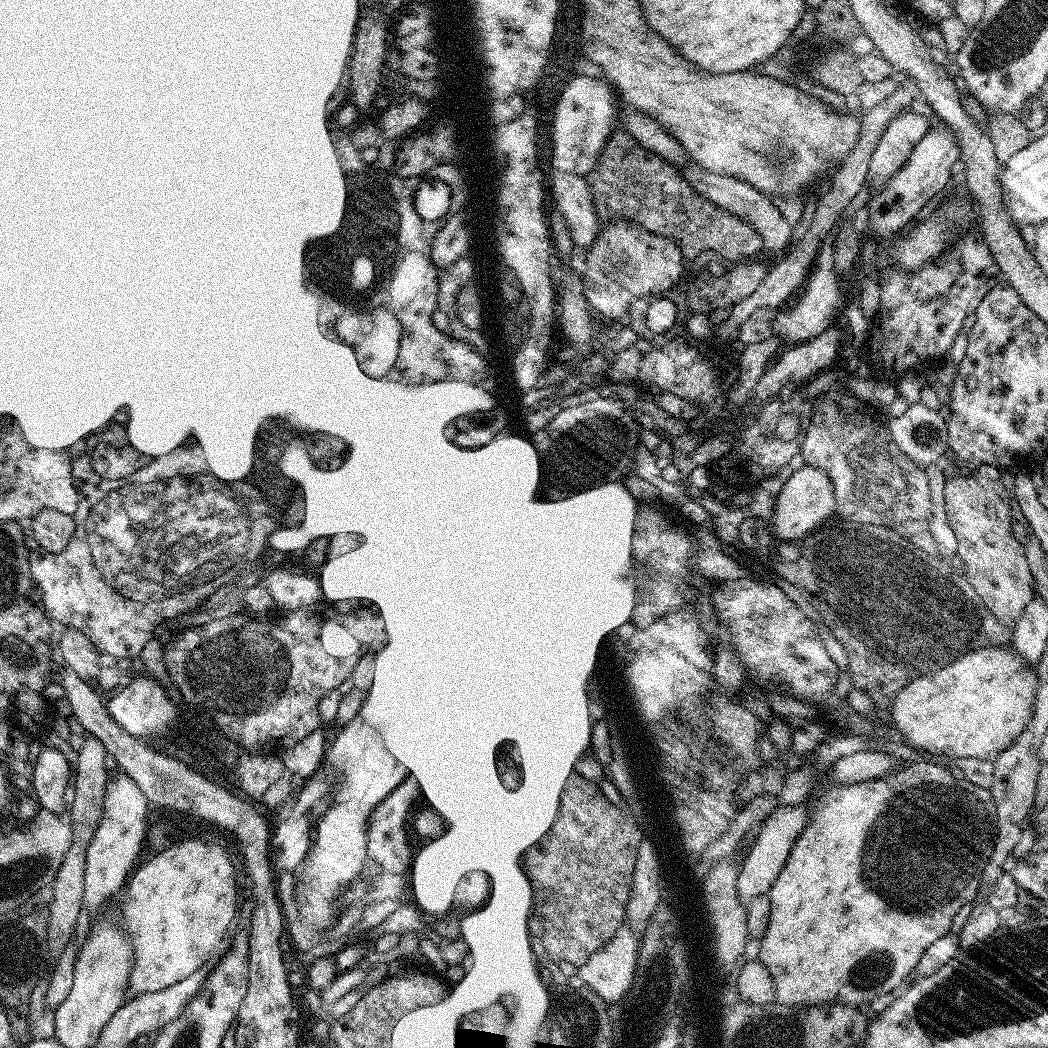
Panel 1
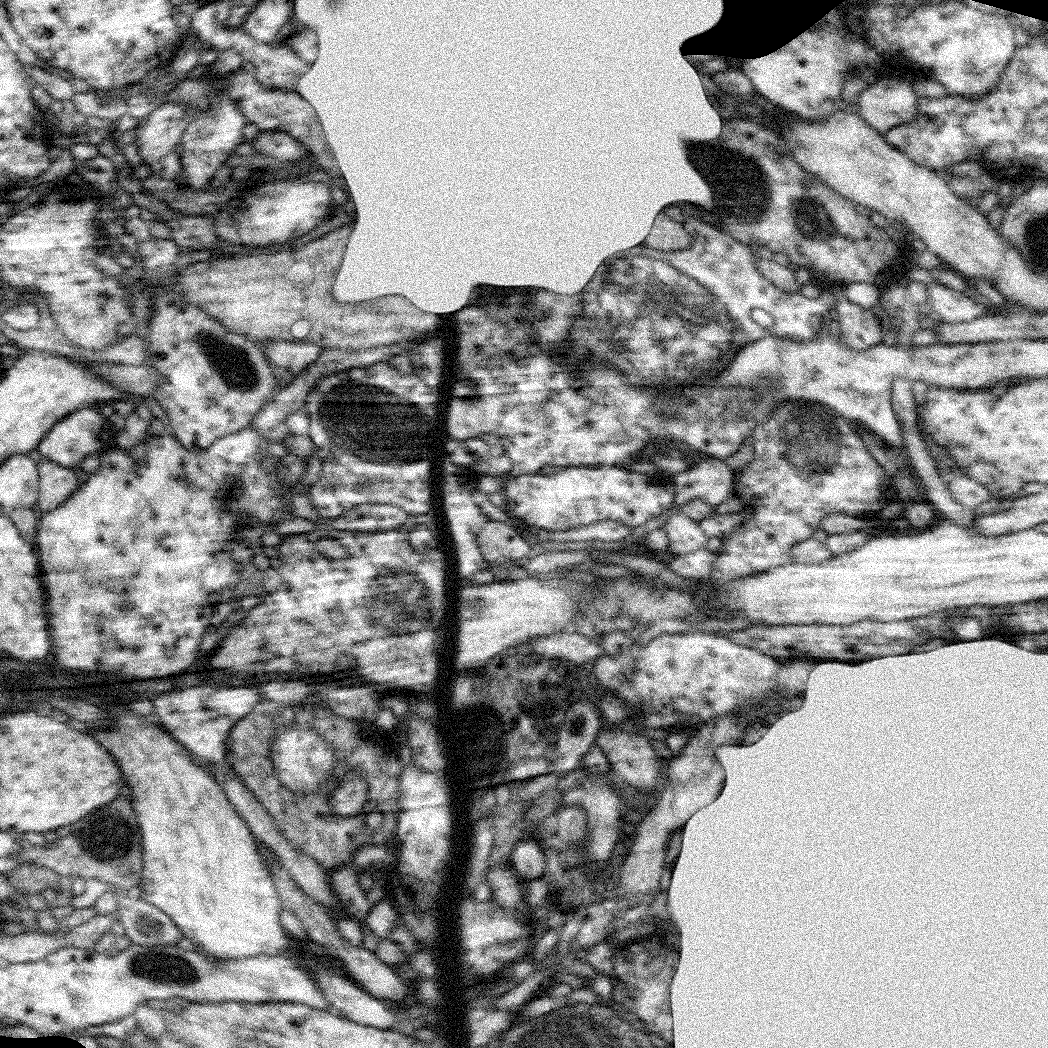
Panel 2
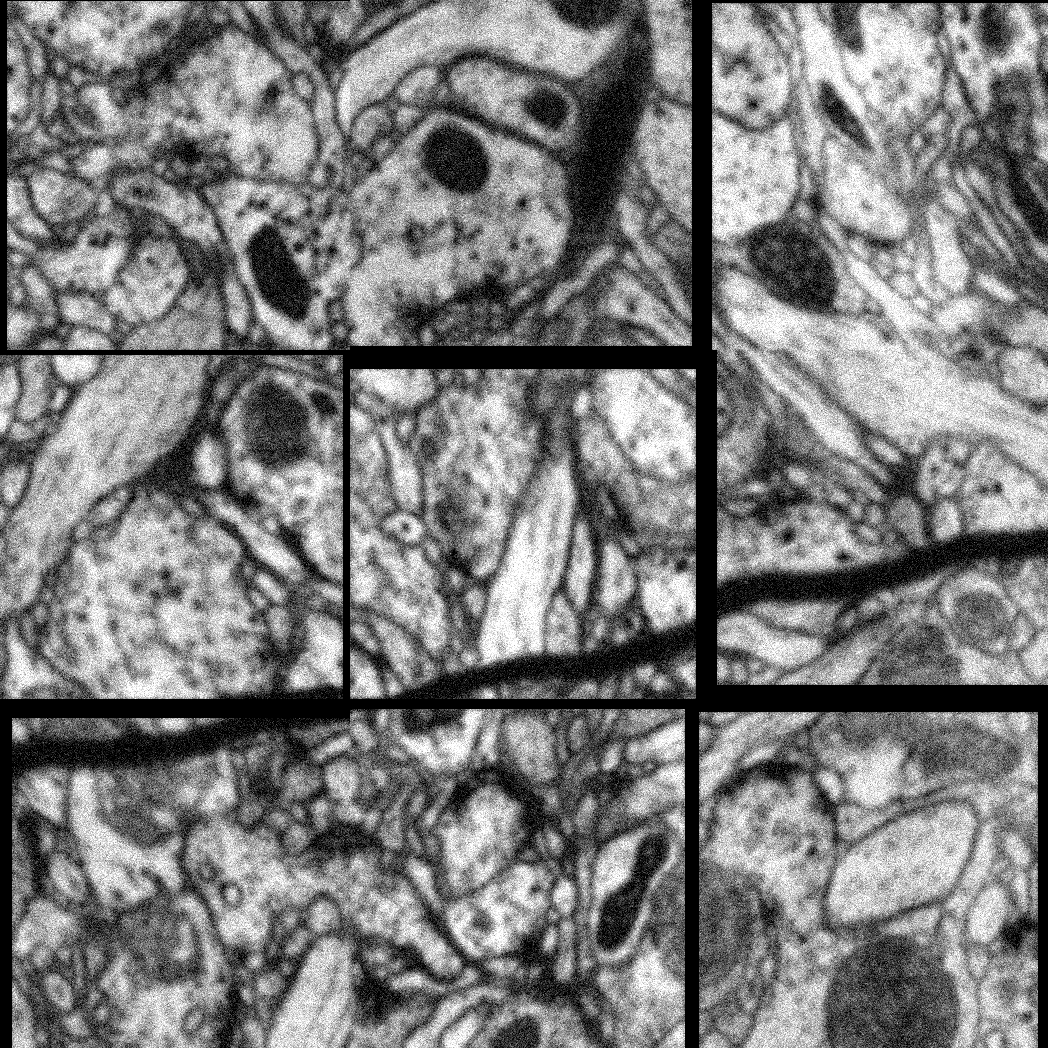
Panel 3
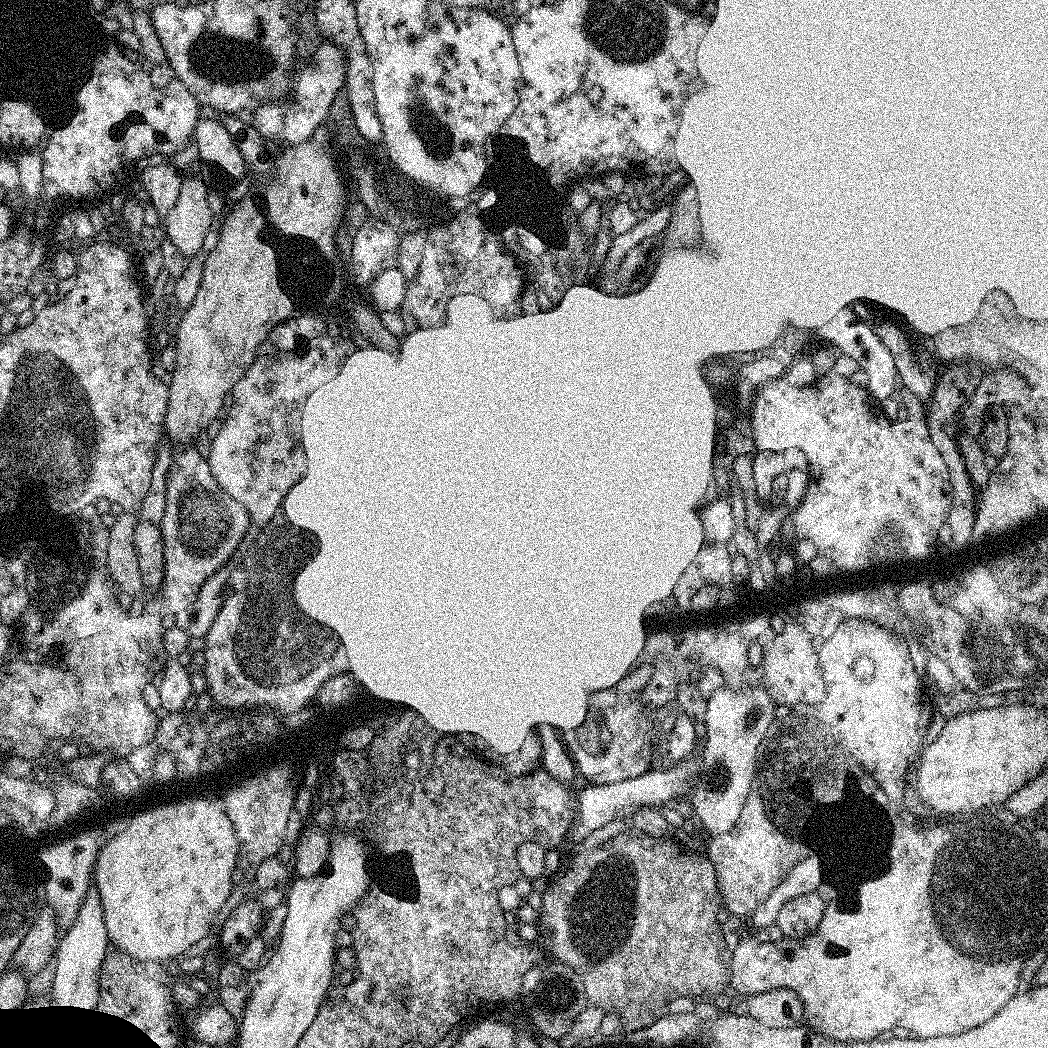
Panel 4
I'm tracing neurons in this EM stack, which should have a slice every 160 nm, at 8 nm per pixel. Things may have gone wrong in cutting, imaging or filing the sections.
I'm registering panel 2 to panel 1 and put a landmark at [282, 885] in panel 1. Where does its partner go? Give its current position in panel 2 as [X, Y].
[1012, 535]

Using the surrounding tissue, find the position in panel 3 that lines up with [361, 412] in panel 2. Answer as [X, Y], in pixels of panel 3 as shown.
[268, 407]

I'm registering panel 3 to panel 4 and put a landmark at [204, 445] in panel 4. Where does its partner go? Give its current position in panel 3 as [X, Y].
[34, 657]

